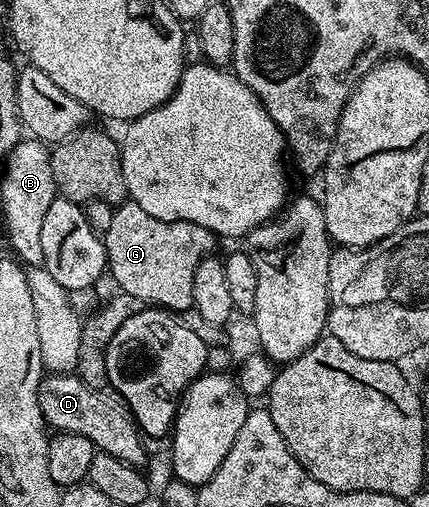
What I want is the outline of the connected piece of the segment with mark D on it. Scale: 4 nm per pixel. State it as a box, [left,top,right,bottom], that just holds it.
[39,373,147,467]

